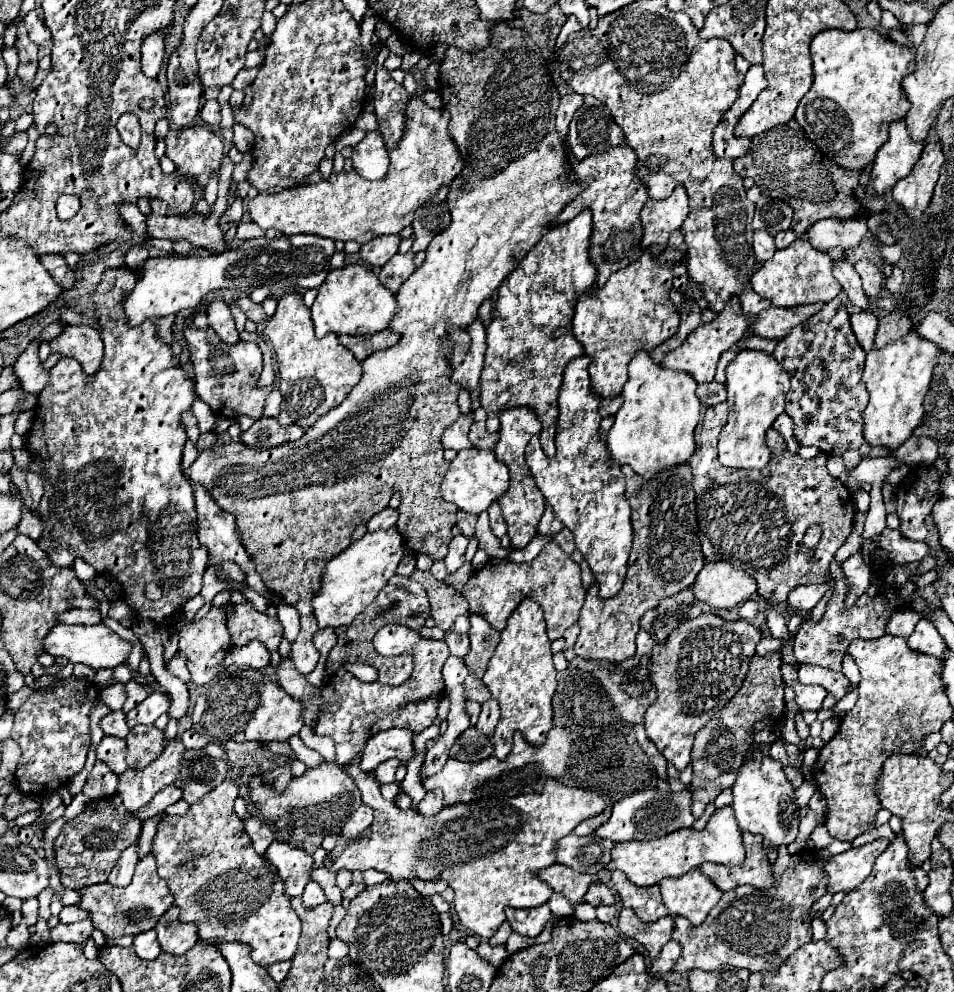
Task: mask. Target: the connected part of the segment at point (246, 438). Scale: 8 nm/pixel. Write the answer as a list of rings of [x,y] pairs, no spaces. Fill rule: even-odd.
[[[260,418],[256,420],[250,430],[242,432],[242,442],[246,446],[256,446],[256,448],[274,448],[292,440],[302,438],[304,430],[296,424],[290,424],[290,428],[282,428],[276,418]]]

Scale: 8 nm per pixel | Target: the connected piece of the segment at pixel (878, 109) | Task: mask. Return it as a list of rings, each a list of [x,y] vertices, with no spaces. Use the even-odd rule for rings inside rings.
[[[856,28],[852,32],[846,30],[824,30],[816,34],[810,42],[810,56],[814,68],[814,82],[808,94],[800,100],[798,110],[794,114],[796,122],[804,128],[808,138],[828,154],[836,164],[846,170],[862,170],[866,168],[880,146],[888,138],[888,124],[906,116],[910,104],[904,96],[902,78],[916,70],[916,60],[910,48],[896,46],[892,40],[884,38],[880,32],[870,28]],[[844,124],[850,126],[850,144],[844,148]]]

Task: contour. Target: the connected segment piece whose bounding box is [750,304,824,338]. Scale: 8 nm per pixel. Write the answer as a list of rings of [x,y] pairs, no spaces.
[[[808,304],[796,308],[776,308],[770,306],[768,310],[760,312],[756,322],[750,326],[750,332],[762,338],[786,338],[790,330],[802,324],[806,318],[820,312],[824,304]]]

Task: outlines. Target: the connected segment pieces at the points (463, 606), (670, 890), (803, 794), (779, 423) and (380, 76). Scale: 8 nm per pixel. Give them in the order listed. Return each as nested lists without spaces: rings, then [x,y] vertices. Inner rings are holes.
[[[416,570],[410,578],[420,582],[426,588],[428,598],[430,598],[430,608],[432,608],[430,612],[432,612],[432,618],[434,618],[438,628],[448,632],[458,616],[466,616],[468,614],[466,598],[462,594],[458,596],[458,592],[454,588],[450,588],[448,584],[438,582],[438,580],[428,582],[424,572],[420,572],[420,570]]]
[[[694,868],[678,878],[664,878],[660,882],[662,900],[670,910],[670,916],[684,916],[694,926],[702,924],[722,892],[712,884],[710,878]]]
[[[804,780],[802,782],[802,786],[800,788],[796,788],[796,804],[798,804],[798,808],[802,810],[802,808],[806,808],[808,806],[808,802],[810,802],[810,798],[812,798],[812,794],[816,792],[816,786],[810,782],[810,780]]]
[[[784,412],[784,414],[780,414],[778,418],[776,418],[776,422],[772,424],[782,436],[784,436],[784,440],[786,440],[786,446],[788,446],[788,450],[790,452],[798,452],[798,446],[796,446],[796,442],[794,442],[794,432],[792,432],[792,420],[788,418],[788,414]]]
[[[378,68],[374,82],[374,114],[378,118],[378,132],[382,134],[386,146],[392,146],[402,136],[404,108],[408,100],[410,94],[404,86],[394,82],[388,70]]]

